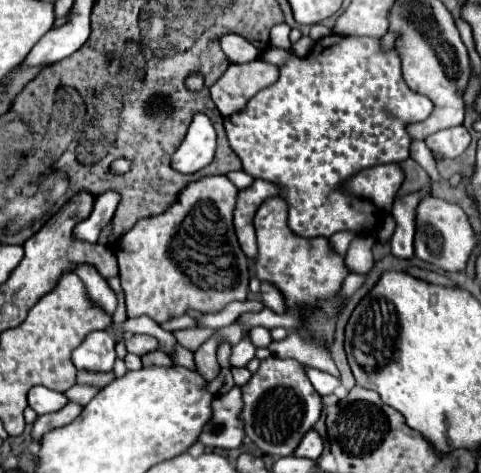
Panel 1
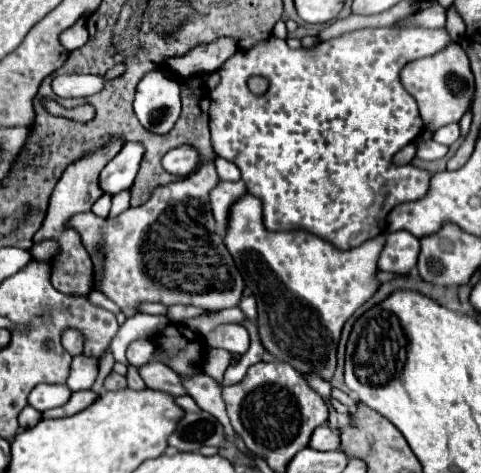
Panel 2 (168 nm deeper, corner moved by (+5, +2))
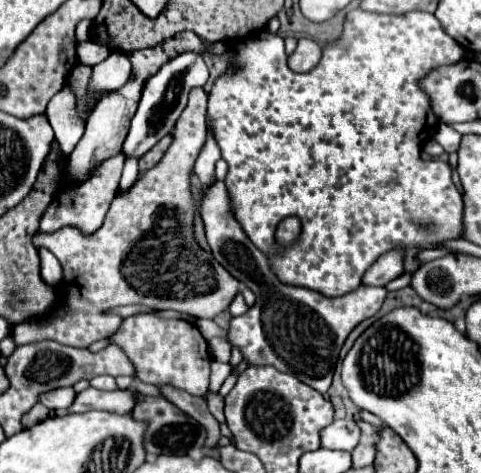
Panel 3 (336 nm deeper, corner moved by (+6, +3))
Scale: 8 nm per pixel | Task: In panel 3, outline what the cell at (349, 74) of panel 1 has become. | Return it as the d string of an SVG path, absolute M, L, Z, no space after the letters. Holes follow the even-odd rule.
M353 9L347 13L343 35L337 39L337 43L327 45L323 49L323 57L319 65L311 69L309 73L293 73L287 67L283 39L273 33L261 33L259 37L241 43L235 51L237 51L237 57L233 59L233 65L227 69L227 73L223 73L215 81L211 89L209 105L207 105L207 119L221 147L223 159L229 165L225 185L231 197L231 213L237 219L237 223L241 223L241 229L255 243L255 247L267 255L269 267L277 275L277 279L281 279L281 283L305 287L305 289L311 289L311 291L317 291L329 297L341 297L345 293L355 291L361 285L363 273L387 251L401 249L405 257L403 259L405 273L415 273L421 267L421 263L417 261L417 255L423 249L435 249L443 245L445 241L463 237L463 199L451 181L451 167L443 161L423 161L419 157L423 143L431 135L429 133L431 127L435 133L437 123L439 123L439 119L435 117L431 109L431 99L419 87L419 81L423 79L423 75L429 75L429 71L443 67L443 65L453 65L463 59L463 47L455 39L451 39L445 31L441 31L441 23L431 13L411 11L405 15L379 15L379 13L369 13L363 9ZM285 217L297 217L301 225L305 227L303 235L299 235L299 239L291 243L289 247L281 247L275 241L275 229Z

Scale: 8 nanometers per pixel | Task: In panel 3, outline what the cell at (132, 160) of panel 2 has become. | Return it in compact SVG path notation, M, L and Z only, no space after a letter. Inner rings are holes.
M185 51L183 55L169 59L169 63L163 63L163 67L143 87L139 109L137 109L135 117L131 119L129 135L123 143L123 153L127 157L141 157L155 143L159 143L165 135L169 135L175 127L175 121L179 119L179 115L183 113L183 109L187 105L189 91L193 87L203 87L207 83L207 79L209 79L209 69L199 53Z

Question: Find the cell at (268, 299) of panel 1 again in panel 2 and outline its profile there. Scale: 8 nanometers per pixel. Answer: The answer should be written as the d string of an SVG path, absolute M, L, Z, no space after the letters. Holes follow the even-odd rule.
M254 296L242 298L238 306L242 308L242 312L244 312L250 320L256 320L256 318L258 318L258 316L256 316L256 314L258 314L258 310L256 310L256 298L254 298Z

